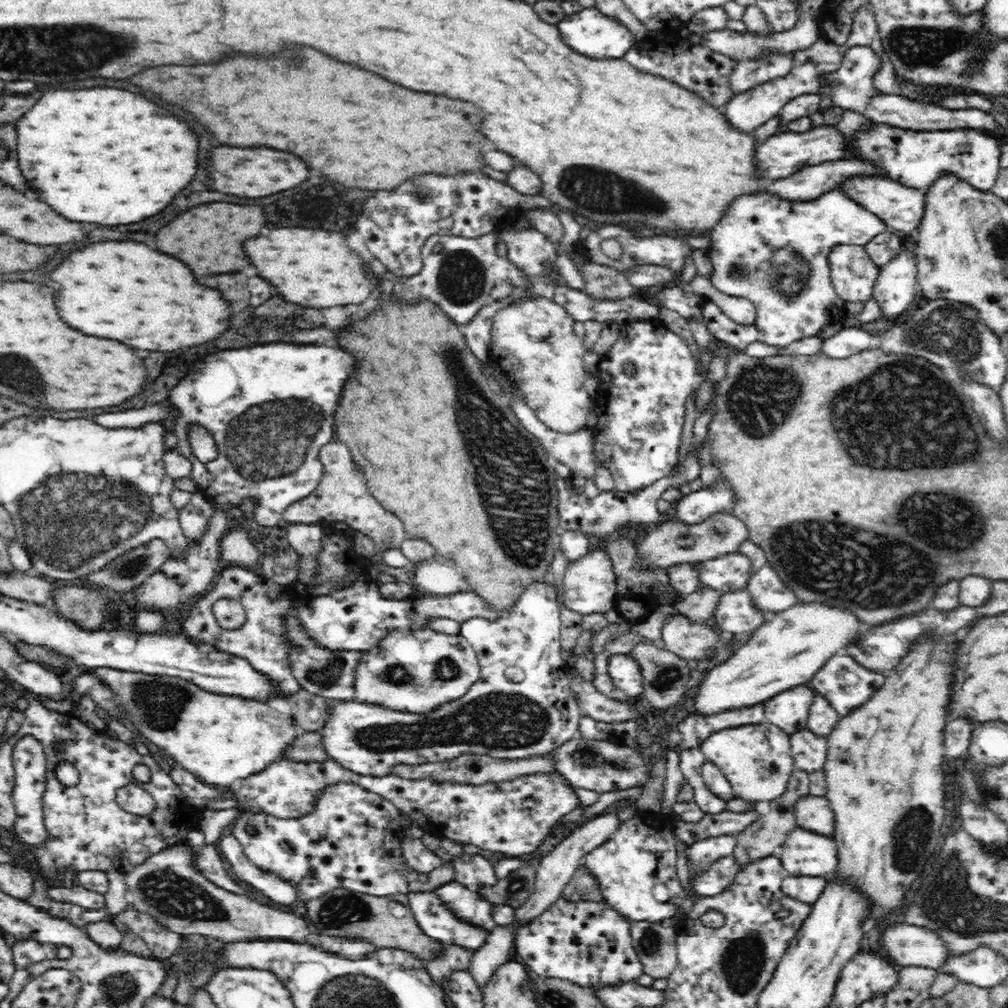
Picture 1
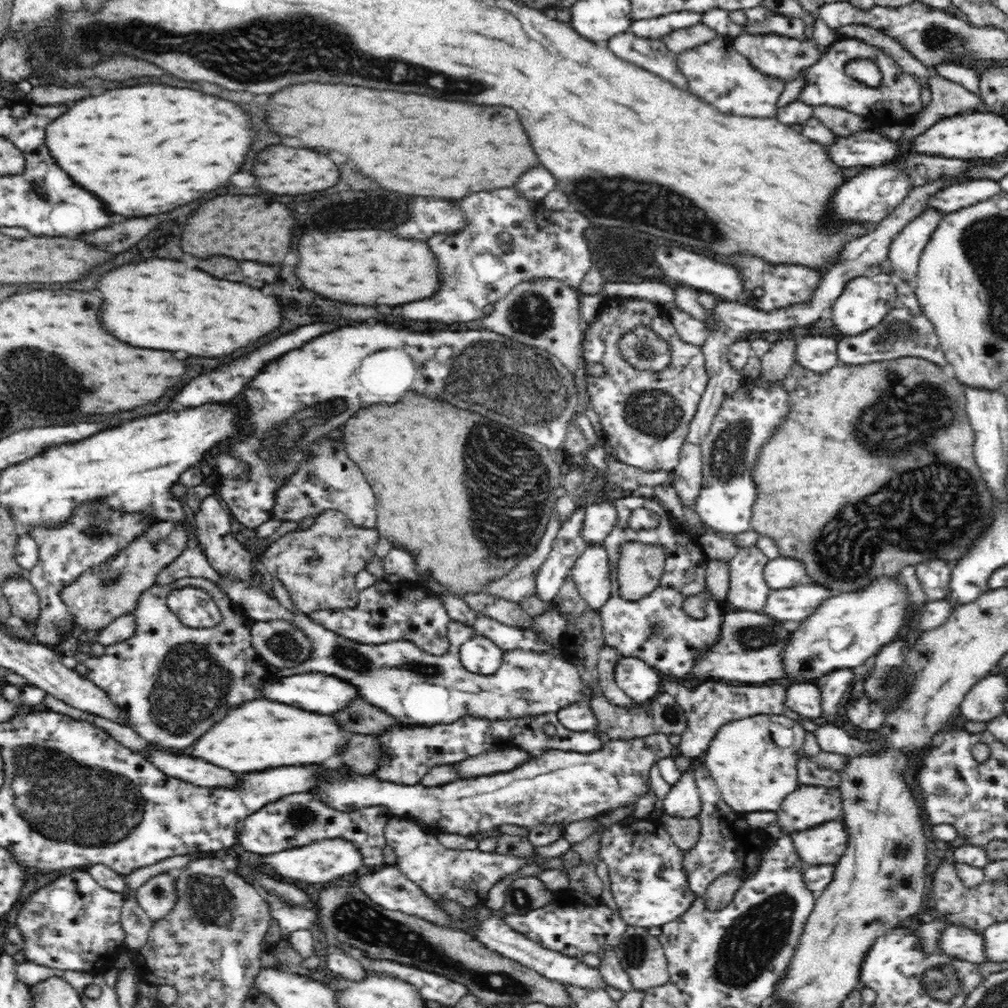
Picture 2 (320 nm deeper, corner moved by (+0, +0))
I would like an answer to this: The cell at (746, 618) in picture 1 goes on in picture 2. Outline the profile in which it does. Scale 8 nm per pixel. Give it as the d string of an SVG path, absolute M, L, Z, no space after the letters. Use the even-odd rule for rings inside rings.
M804 584L770 591L759 612L771 620L796 624L804 620L830 596L834 596L832 590L827 590L817 584Z

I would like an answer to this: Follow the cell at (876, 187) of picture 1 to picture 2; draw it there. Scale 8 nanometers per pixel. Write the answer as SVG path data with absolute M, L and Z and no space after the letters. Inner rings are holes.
M990 180L959 182L938 189L936 194L928 198L928 206L925 208L931 208L943 214L950 213L972 206L972 204L978 204L978 202L984 202L984 200L990 200L1001 191L999 183Z

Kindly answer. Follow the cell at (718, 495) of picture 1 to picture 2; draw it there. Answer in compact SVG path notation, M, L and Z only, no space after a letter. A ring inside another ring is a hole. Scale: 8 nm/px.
M780 382L770 386L756 386L745 392L740 386L720 406L716 418L702 440L701 489L693 502L693 510L709 530L721 534L738 534L750 530L750 517L755 499L751 480L751 466L762 444L766 444L773 428L787 413L787 392Z

